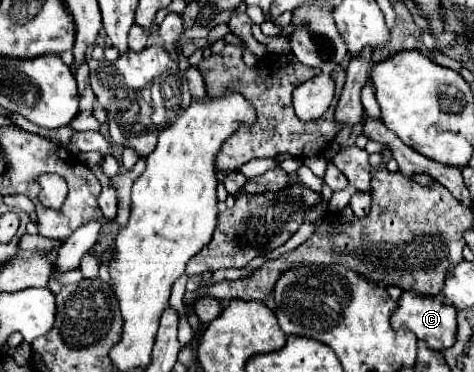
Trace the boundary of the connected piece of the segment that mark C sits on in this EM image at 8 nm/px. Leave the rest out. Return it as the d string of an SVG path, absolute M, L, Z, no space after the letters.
M404 292L398 310L392 316L394 328L408 328L416 334L418 340L424 340L430 350L446 350L456 340L456 308L452 304L446 304L442 296L420 296L416 292Z

